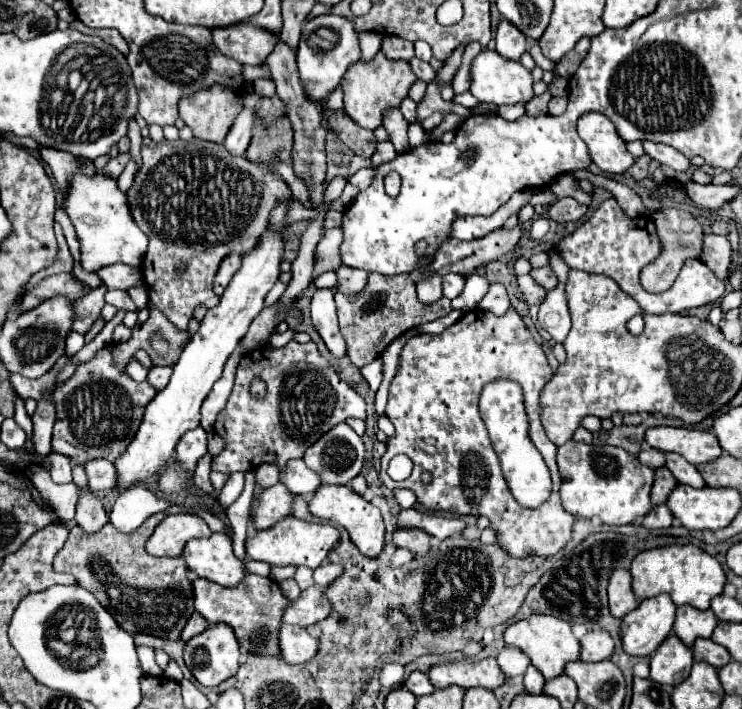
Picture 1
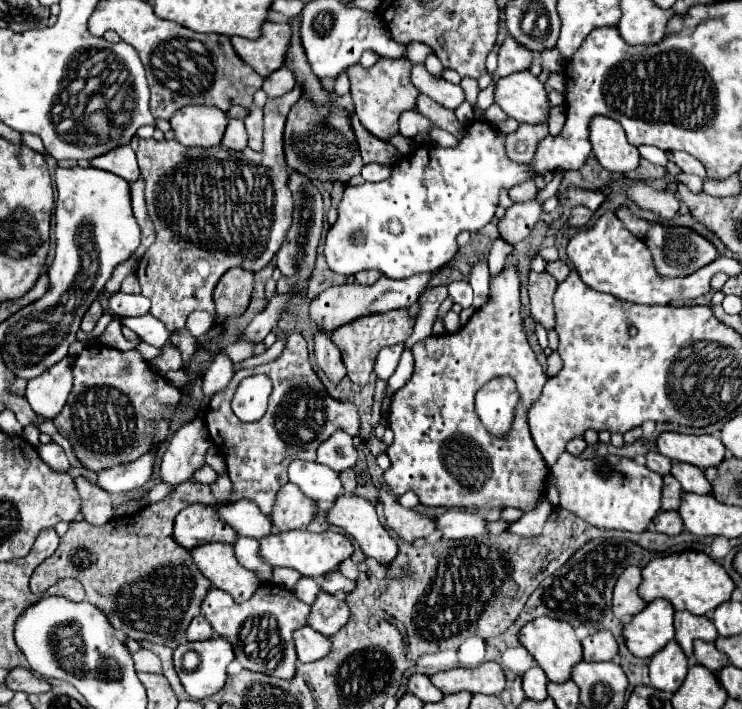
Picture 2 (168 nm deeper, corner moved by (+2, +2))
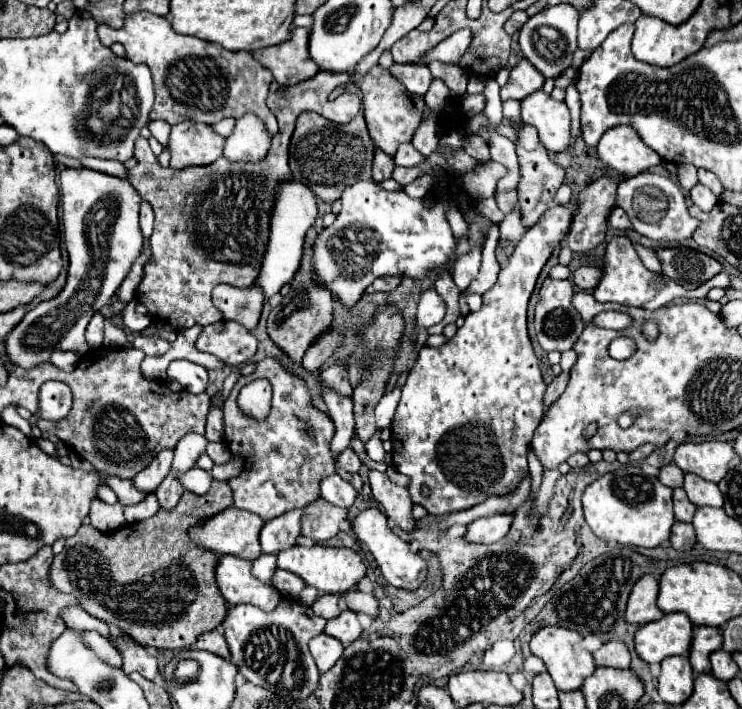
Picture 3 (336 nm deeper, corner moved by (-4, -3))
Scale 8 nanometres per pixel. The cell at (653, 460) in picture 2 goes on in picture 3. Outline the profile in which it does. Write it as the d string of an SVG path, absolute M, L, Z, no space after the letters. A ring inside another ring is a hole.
M671 463L671 465L665 465L661 467L661 473L659 473L659 481L671 489L677 489L677 487L683 487L683 471Z

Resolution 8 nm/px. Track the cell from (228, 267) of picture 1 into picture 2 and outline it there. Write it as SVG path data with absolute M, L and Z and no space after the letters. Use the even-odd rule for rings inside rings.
M231 268L221 276L215 286L213 300L217 306L217 316L237 316L241 314L251 298L253 288L253 274L245 268Z

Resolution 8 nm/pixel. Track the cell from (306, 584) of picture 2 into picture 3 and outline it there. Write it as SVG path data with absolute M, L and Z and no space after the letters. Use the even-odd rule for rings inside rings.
M321 595L315 605L311 607L319 617L325 617L325 619L333 619L341 613L339 609L339 597L337 595Z

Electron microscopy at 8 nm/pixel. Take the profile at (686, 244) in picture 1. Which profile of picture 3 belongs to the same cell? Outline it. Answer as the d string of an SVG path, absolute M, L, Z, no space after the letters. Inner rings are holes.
M659 249L657 257L663 265L665 277L673 279L685 289L697 289L723 271L719 261L693 249Z

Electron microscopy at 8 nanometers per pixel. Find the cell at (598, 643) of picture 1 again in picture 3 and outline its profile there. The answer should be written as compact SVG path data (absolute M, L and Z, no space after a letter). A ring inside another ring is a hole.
M609 641L605 643L601 649L597 649L593 653L595 663L599 667L613 667L613 669L629 669L631 663L631 655L625 643L617 643L617 641Z

